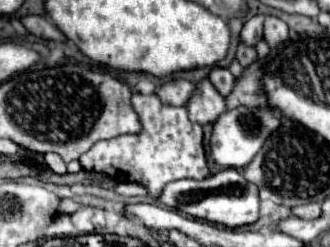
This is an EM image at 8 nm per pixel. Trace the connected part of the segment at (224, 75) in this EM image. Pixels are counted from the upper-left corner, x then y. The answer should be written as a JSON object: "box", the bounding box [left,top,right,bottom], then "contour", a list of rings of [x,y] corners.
{"box":[210,67,234,97],"contour":[[[212,67],[212,71],[210,71],[210,81],[212,81],[212,85],[218,89],[218,93],[222,95],[222,97],[226,97],[228,93],[230,93],[230,89],[232,89],[232,83],[234,83],[234,75],[226,69],[226,67]]]}

